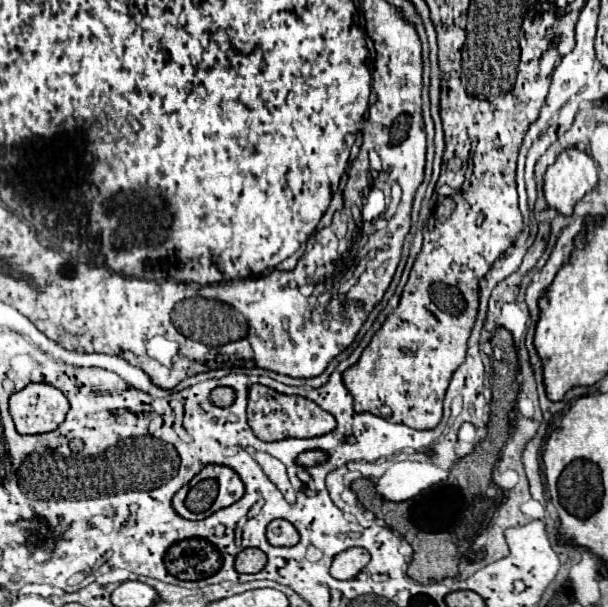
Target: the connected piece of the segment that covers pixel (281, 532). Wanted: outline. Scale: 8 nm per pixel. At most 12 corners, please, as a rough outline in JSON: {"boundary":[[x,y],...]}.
{"boundary":[[272,520],[266,538],[272,546],[294,546],[300,534],[288,520]]}

